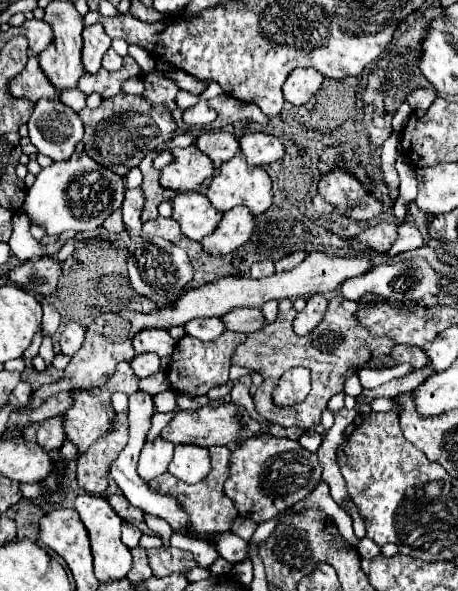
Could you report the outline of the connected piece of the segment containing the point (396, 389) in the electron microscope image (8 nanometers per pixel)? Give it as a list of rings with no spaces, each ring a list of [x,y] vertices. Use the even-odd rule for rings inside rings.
[[[430,364],[421,370],[404,377],[395,378],[373,390],[363,390],[358,396],[360,402],[371,404],[372,400],[379,397],[394,398],[403,393],[408,393],[422,384],[434,372]]]

